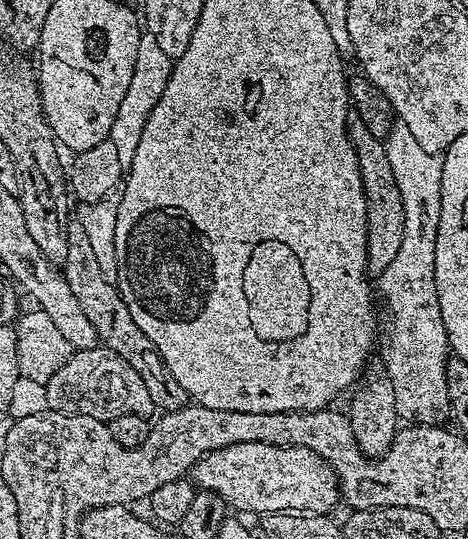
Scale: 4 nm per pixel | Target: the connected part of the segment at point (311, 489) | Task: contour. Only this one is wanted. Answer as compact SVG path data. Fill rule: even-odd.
M259 442L256 444L228 444L228 448L208 452L195 466L191 466L188 478L198 490L216 492L216 496L226 501L227 507L234 509L235 506L236 509L243 510L243 512L238 511L243 515L265 516L285 510L307 514L326 514L340 502L338 478L334 474L334 469L323 458L316 456L316 452L308 448L260 444Z

